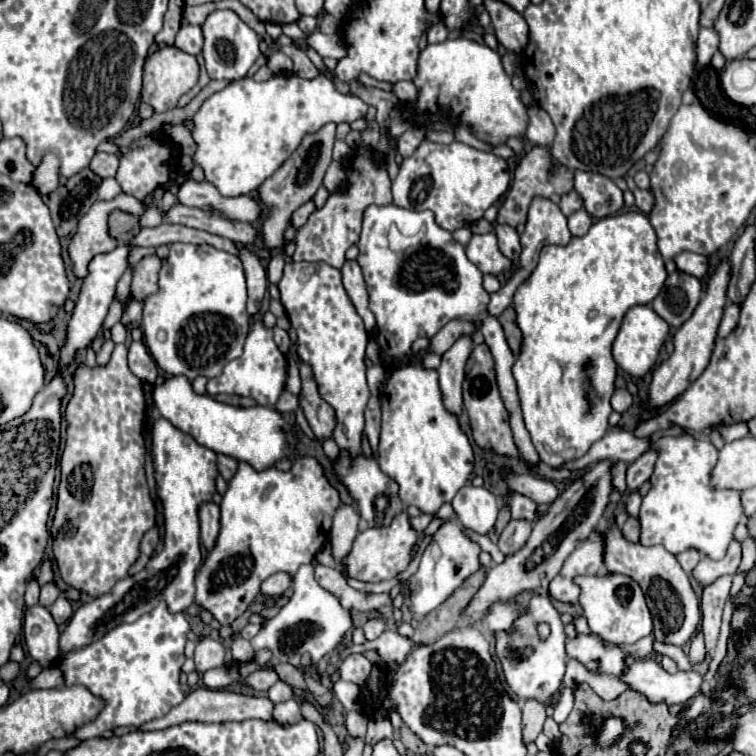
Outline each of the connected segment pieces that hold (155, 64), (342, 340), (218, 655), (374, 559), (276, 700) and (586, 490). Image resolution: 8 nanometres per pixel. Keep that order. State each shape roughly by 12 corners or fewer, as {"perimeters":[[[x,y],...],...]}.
{"perimeters":[[[163,46],[145,60],[141,98],[175,108],[199,82],[195,56]],[[325,262],[285,264],[297,356],[361,452],[367,332]],[[201,638],[195,648],[197,672],[225,662],[219,640]],[[407,510],[365,528],[341,560],[345,574],[383,582],[401,574],[419,534]],[[275,682],[267,696],[273,704],[293,698],[293,690],[285,682]],[[611,462],[591,466],[493,566],[465,620],[547,588],[599,524]]]}

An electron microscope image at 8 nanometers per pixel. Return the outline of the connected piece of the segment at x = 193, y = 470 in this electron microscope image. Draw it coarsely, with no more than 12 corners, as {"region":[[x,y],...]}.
{"region":[[165,418],[151,422],[163,550],[83,604],[61,652],[165,602],[193,604],[203,560],[197,510],[217,454]]}

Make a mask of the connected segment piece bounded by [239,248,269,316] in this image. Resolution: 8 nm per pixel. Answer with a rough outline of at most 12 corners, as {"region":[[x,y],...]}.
{"region":[[249,250],[239,254],[247,274],[247,312],[255,316],[267,294],[267,272]]}

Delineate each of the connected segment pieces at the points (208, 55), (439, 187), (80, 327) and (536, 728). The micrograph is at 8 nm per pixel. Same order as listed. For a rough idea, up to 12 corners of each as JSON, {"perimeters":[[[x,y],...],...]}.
{"perimeters":[[[233,10],[203,24],[211,80],[243,78],[259,36]],[[423,140],[393,204],[471,226],[509,188],[503,158]],[[127,246],[89,264],[59,350],[59,370],[89,348],[127,270]],[[539,700],[523,704],[523,738],[533,742],[547,718]]]}

